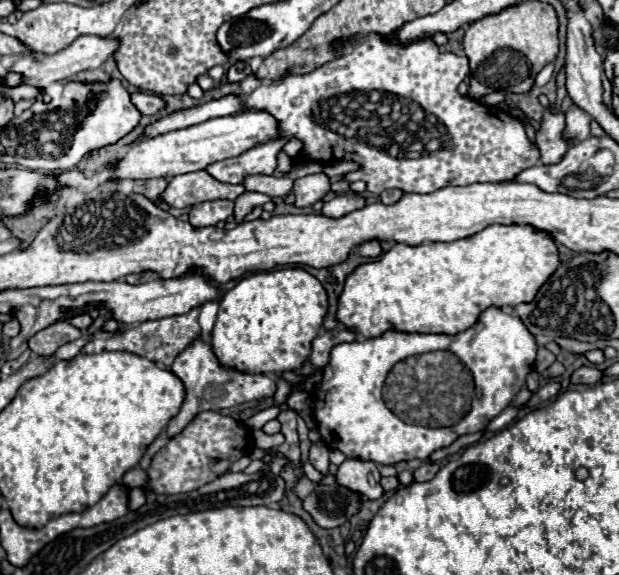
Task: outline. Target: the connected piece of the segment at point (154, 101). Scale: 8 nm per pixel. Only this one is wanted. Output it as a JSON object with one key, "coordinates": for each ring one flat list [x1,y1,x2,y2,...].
{"coordinates":[[135,92,135,94,131,94,131,102,133,102,133,106,141,114,157,114,165,106,165,102,159,96,147,94,147,92]]}

